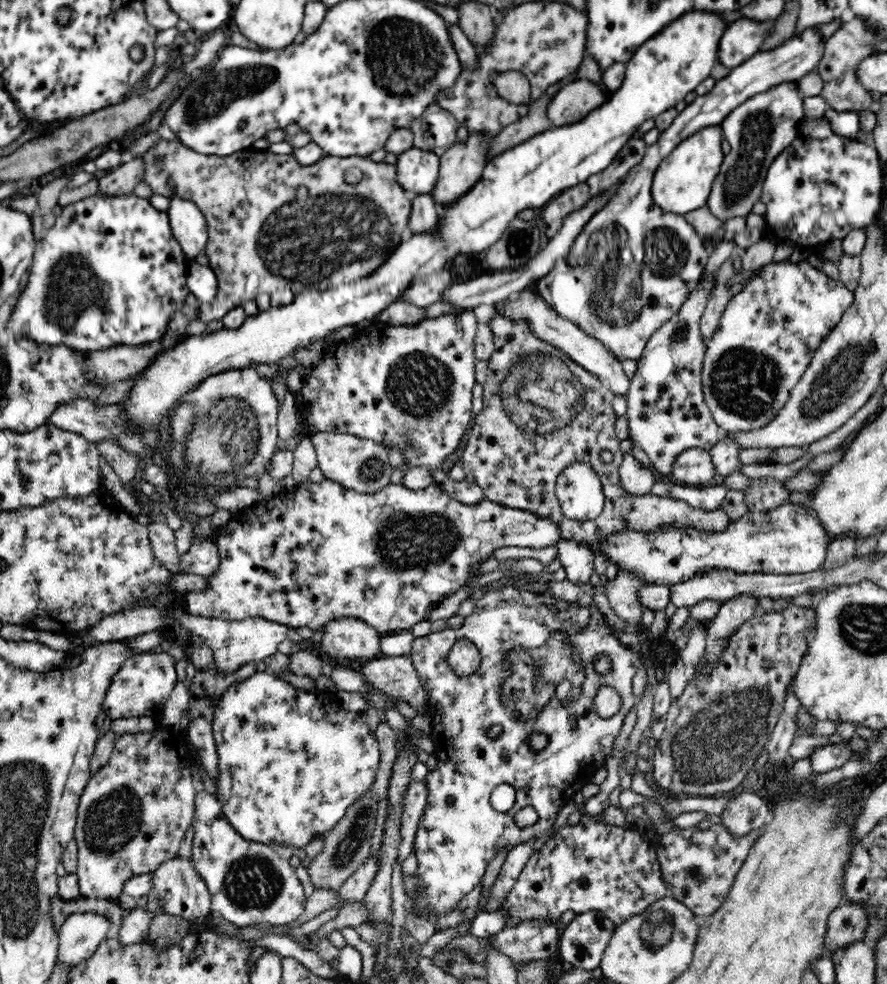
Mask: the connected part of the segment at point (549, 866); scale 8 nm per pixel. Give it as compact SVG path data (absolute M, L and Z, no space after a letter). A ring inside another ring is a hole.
M582 814L576 825L566 825L557 831L539 851L531 854L513 888L504 898L500 909L507 912L509 926L518 926L532 918L548 922L560 921L560 916L566 910L574 910L577 915L600 910L617 926L668 895L669 890L661 877L656 847L650 848L648 836L645 832L636 831L633 825L629 822L623 828Z

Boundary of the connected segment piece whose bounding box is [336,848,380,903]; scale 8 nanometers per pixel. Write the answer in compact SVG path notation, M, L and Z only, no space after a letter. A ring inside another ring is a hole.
M379 850L374 856L370 856L369 860L363 866L360 866L350 875L344 884L338 888L336 894L343 902L353 903L360 902L365 897L366 891L372 882L372 879L378 872L378 862L380 862Z

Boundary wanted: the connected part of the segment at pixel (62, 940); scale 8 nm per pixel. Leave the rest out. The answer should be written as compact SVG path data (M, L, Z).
M74 912L60 926L57 964L75 967L88 960L106 939L110 926L106 914Z

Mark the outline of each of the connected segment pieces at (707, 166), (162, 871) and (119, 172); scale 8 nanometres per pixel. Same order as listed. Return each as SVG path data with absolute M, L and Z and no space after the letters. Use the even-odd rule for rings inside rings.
M710 125L698 134L692 134L680 142L671 154L662 160L654 174L652 198L654 203L669 213L684 215L706 206L714 180L720 175L724 152L722 152L721 125Z
M172 857L172 860L164 862L157 870L152 872L151 896L162 899L164 913L181 916L190 923L199 924L204 922L210 912L210 892L208 885L202 879L202 875L196 871L190 858Z
M126 157L122 166L98 177L98 194L115 197L135 193L136 186L144 179L146 166L144 157Z

